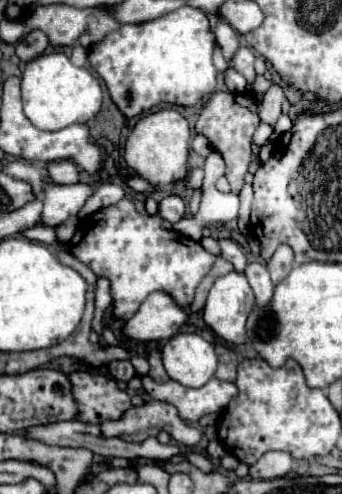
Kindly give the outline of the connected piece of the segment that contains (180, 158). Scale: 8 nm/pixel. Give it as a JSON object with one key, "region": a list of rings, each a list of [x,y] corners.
{"region":[[[163,108],[159,112],[143,116],[131,130],[125,146],[125,162],[141,178],[161,186],[187,176],[187,148],[189,148],[191,130],[187,120],[177,112]]]}

